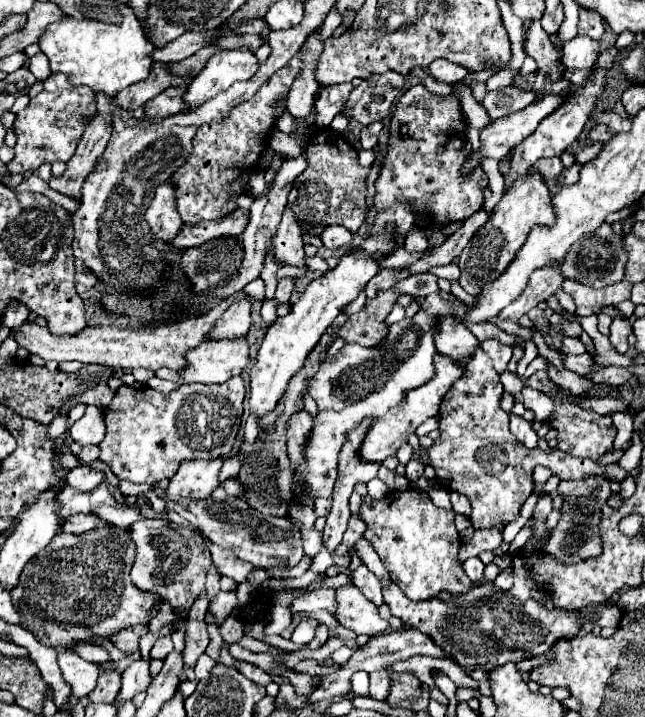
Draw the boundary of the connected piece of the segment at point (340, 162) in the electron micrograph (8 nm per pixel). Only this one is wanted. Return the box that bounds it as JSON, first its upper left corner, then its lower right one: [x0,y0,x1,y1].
[288,128,370,234]

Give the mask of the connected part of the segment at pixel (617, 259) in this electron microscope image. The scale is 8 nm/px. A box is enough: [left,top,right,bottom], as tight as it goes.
[562,222,628,286]

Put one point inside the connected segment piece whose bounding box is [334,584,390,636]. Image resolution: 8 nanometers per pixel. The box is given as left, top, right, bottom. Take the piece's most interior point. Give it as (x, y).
(353, 611)

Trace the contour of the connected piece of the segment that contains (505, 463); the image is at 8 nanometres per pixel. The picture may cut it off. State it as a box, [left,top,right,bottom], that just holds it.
[424,348,628,528]

